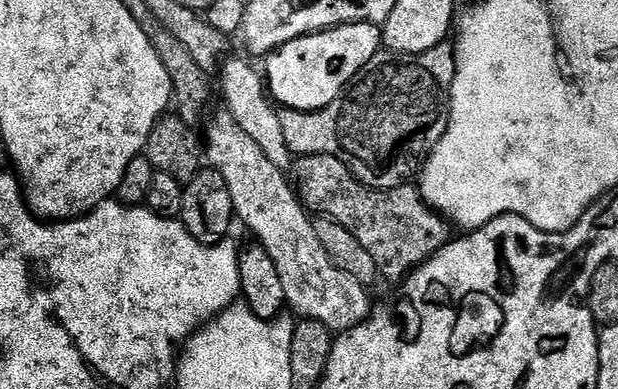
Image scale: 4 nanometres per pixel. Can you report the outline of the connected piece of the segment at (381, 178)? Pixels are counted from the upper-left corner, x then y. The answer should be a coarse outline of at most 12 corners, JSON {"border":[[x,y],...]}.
{"border":[[444,40],[282,115],[292,155],[375,190],[416,177],[453,120]]}

